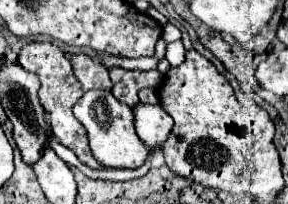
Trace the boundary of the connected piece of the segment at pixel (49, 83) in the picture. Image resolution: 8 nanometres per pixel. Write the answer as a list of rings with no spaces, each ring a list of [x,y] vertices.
[[[23,46],[17,60],[19,60],[19,64],[21,64],[27,72],[37,74],[39,80],[41,80],[39,100],[41,100],[43,108],[49,112],[49,122],[51,122],[51,130],[53,130],[55,138],[57,138],[63,146],[67,146],[69,150],[73,150],[73,152],[77,154],[77,158],[79,158],[85,166],[89,166],[89,168],[93,168],[93,170],[111,170],[111,168],[107,168],[107,166],[101,166],[101,164],[93,158],[93,154],[91,154],[91,150],[89,150],[89,138],[87,138],[87,134],[85,134],[85,128],[77,122],[77,118],[75,118],[73,112],[71,112],[73,104],[81,98],[83,90],[81,90],[81,84],[77,82],[77,78],[73,76],[73,72],[71,72],[71,62],[63,56],[63,52],[51,52],[51,48]]]

